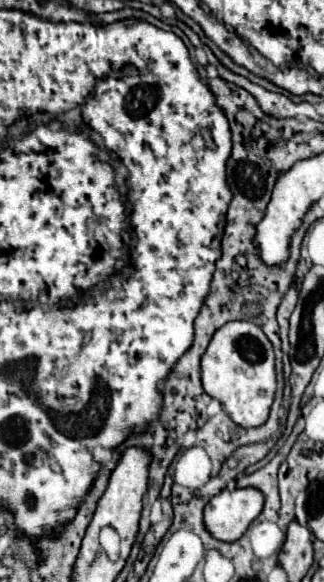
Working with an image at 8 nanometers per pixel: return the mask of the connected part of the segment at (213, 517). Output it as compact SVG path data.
M236 488L232 492L222 490L216 494L204 508L204 526L206 530L220 542L236 542L246 528L256 520L256 516L262 512L264 496L256 488Z

